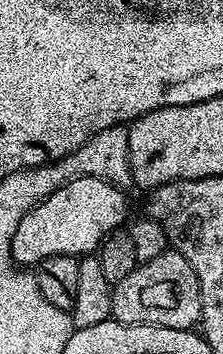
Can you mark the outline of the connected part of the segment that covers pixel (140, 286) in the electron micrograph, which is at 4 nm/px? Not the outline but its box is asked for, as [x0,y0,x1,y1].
[112,251,201,329]

